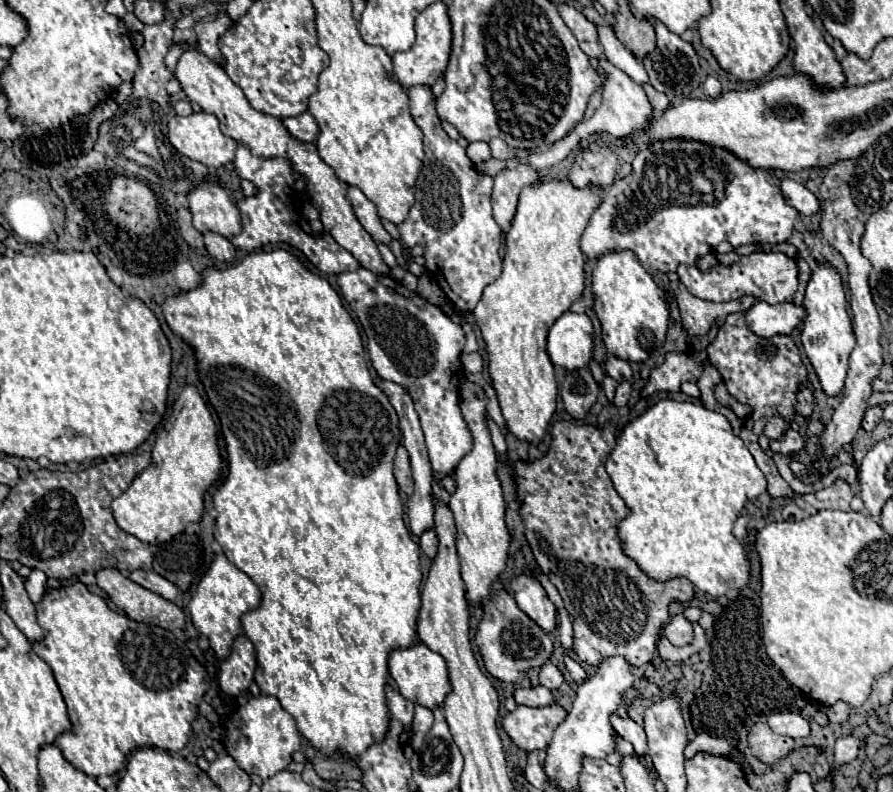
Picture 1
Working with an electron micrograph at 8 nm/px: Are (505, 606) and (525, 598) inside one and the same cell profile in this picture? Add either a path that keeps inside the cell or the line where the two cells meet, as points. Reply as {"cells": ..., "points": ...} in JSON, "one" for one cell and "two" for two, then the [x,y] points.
{"cells":"two","points":[[508,590],[515,598],[517,607],[535,621],[543,631],[552,635]]}

